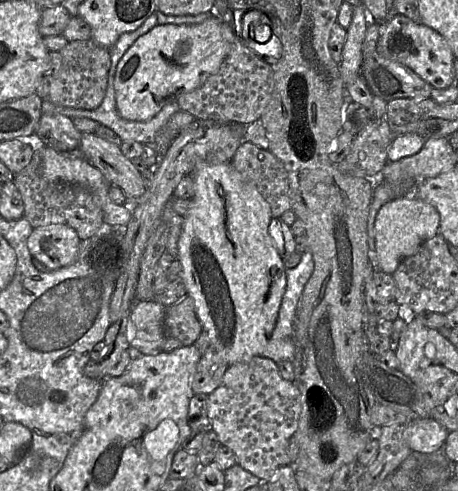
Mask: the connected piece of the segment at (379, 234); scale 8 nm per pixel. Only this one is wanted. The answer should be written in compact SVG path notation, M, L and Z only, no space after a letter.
M402 196L383 205L375 220L376 268L392 275L400 263L415 254L419 247L428 239L439 234L440 215L431 204L415 196Z

